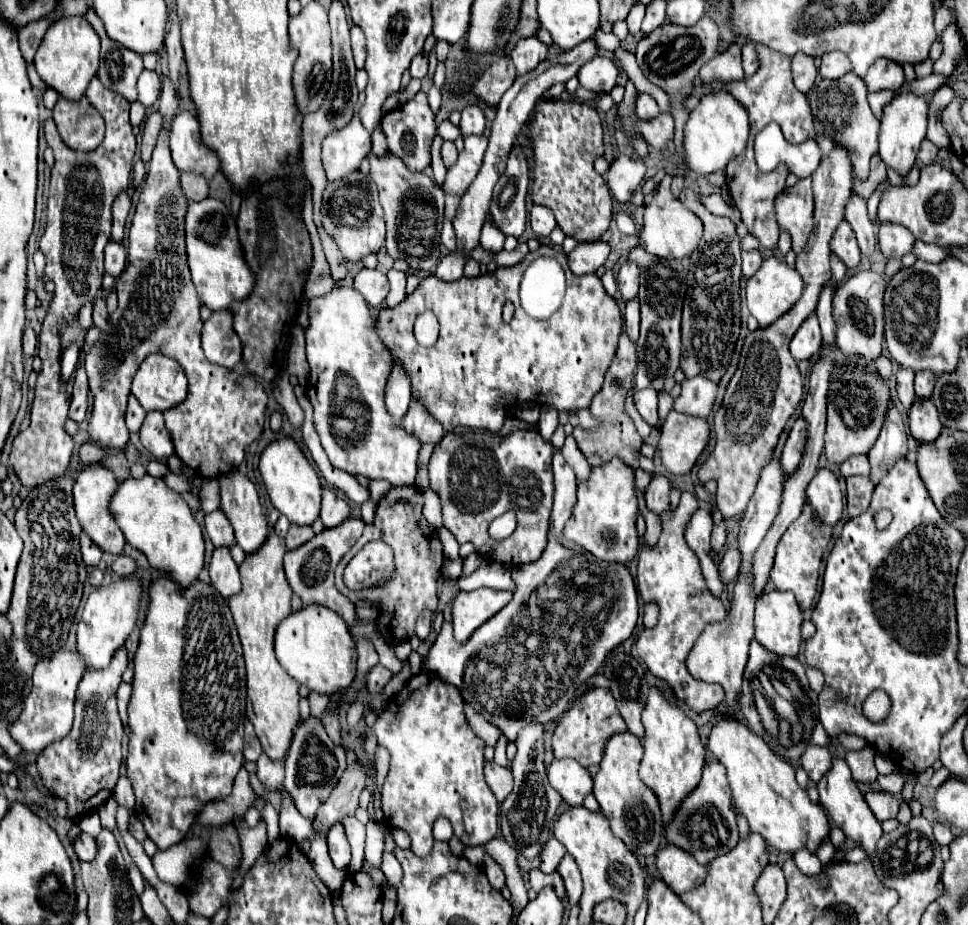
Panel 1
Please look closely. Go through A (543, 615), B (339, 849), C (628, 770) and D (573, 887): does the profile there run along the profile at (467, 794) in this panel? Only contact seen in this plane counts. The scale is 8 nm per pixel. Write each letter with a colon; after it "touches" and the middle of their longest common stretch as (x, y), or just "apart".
A: touches (444, 681)
B: apart
C: apart
D: apart

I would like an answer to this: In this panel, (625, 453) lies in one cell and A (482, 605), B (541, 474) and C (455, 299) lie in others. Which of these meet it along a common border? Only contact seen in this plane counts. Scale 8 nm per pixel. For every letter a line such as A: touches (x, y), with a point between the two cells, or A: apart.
A: apart
B: apart
C: touches (606, 369)

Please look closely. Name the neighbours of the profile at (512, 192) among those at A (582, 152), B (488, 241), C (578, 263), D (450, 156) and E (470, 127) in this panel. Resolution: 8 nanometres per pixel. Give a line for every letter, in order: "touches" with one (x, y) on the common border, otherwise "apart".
A: touches (530, 187)
B: touches (497, 227)
C: apart
D: apart
E: apart

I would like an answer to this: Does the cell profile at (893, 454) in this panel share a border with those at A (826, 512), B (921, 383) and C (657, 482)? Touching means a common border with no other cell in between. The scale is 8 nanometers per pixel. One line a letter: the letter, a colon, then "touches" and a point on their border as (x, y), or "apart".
A: apart
B: apart
C: apart

